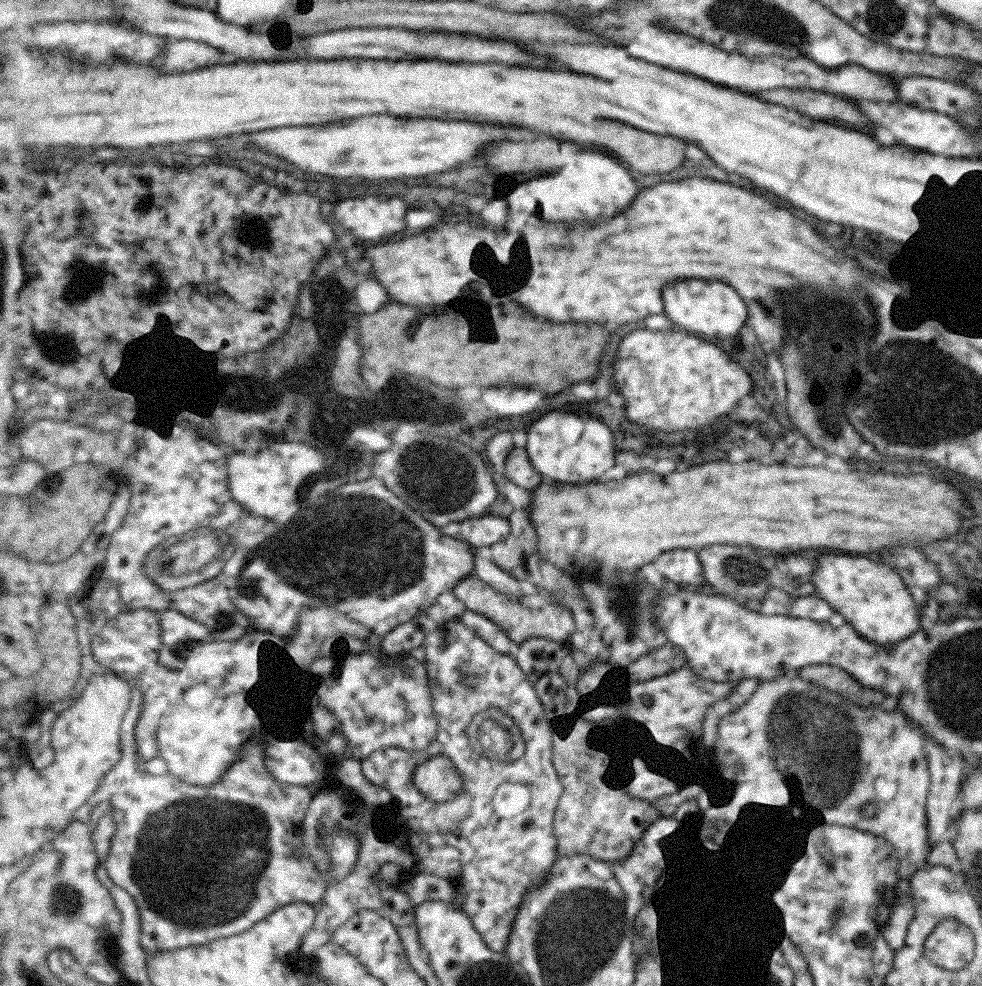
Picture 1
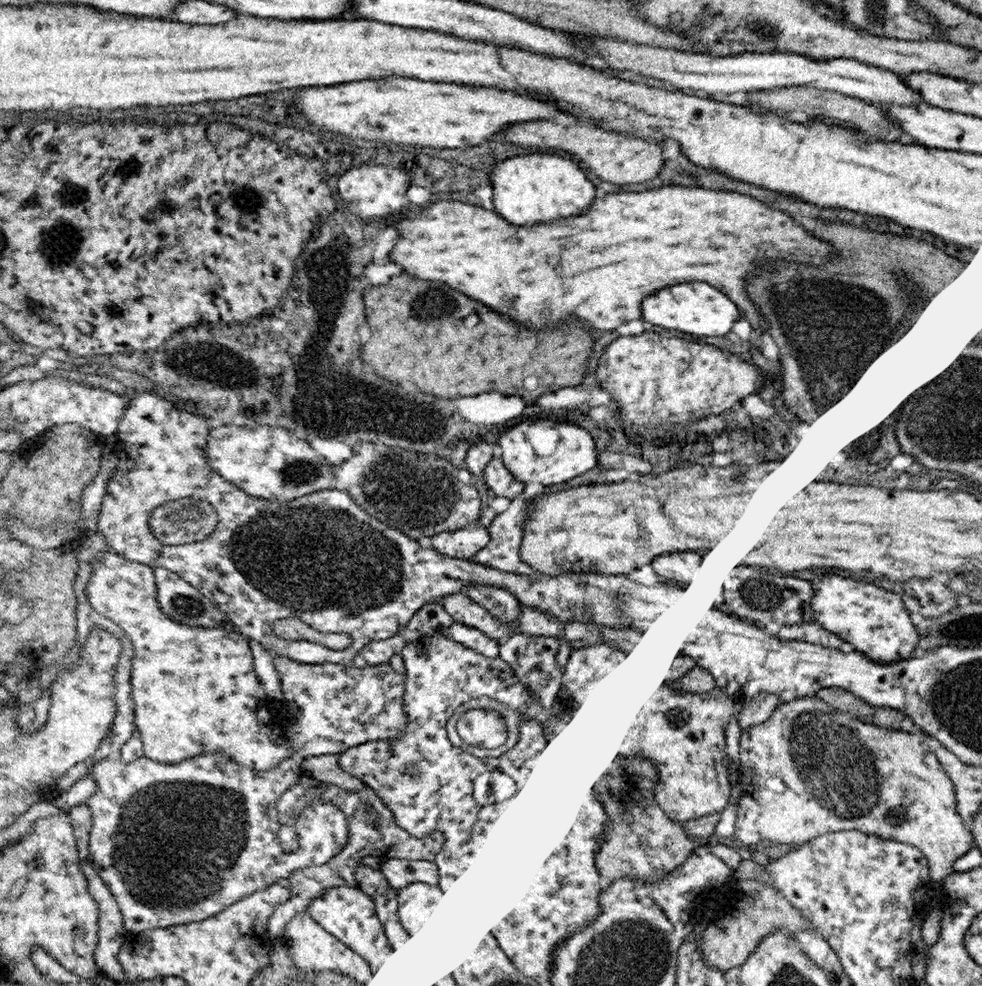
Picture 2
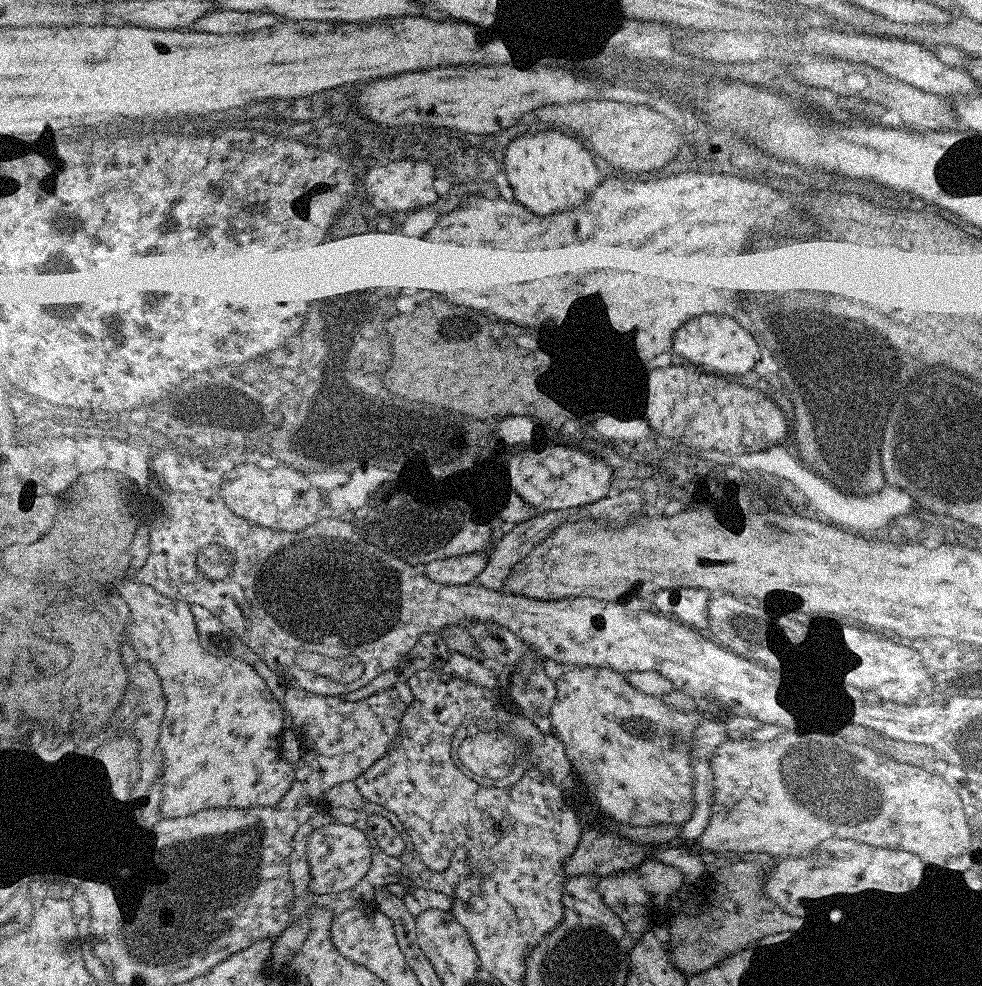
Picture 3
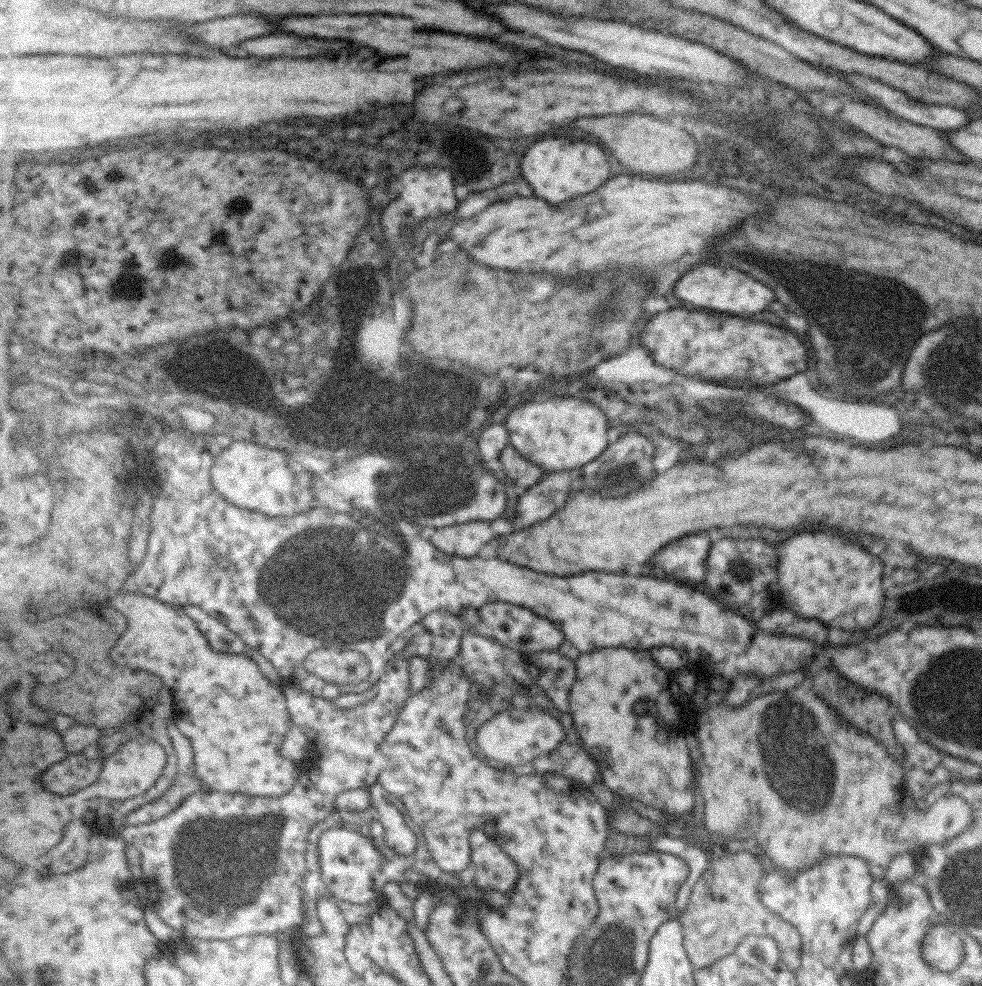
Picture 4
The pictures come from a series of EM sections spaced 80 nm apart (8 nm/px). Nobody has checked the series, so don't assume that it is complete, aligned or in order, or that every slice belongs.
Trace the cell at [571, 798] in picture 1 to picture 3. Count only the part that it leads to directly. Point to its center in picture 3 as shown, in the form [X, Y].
[600, 852]

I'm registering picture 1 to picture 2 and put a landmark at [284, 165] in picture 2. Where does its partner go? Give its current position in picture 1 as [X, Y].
[284, 200]

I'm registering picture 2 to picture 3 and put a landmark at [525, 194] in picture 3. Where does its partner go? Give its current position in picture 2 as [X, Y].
[509, 203]

